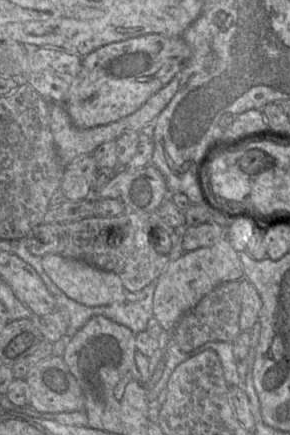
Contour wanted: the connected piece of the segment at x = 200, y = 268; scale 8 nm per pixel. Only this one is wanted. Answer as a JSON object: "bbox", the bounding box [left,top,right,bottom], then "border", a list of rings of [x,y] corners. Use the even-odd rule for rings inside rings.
{"bbox":[153,237,244,332],"border":[[[227,237],[212,246],[184,252],[171,262],[156,280],[153,298],[153,318],[163,330],[170,332],[181,317],[193,309],[201,299],[218,285],[244,279],[244,269],[239,253],[232,247]]]}

